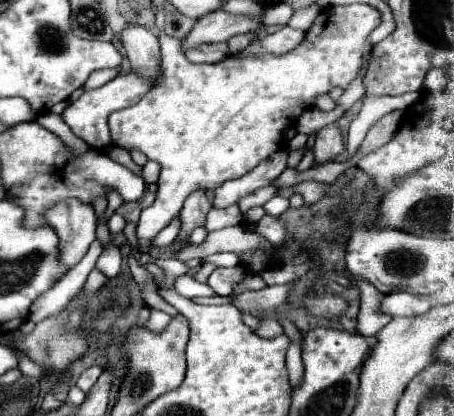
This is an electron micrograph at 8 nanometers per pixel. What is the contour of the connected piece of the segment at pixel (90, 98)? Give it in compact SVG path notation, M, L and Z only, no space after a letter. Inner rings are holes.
M136 73L118 75L116 79L108 81L102 87L84 91L80 99L76 99L74 103L70 103L62 111L62 119L72 129L72 133L76 137L84 139L88 145L92 145L96 149L106 149L106 147L112 145L110 143L110 131L108 131L108 117L110 117L110 113L134 105L136 101L140 101L140 97L144 97L144 93L148 93L148 89L150 89L150 83L144 81L142 77L136 77Z

